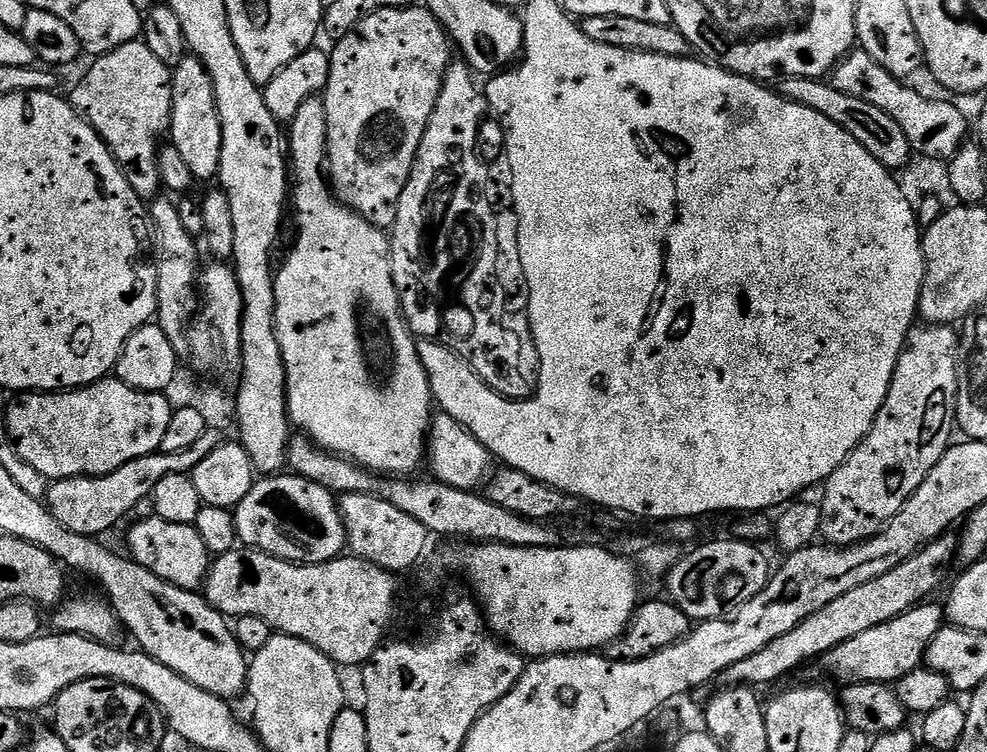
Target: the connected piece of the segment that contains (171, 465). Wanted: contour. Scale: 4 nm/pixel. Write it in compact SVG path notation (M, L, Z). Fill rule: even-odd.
M209 430L206 434L202 434L202 438L198 438L198 442L194 442L194 446L190 446L190 450L182 450L178 454L151 452L142 458L134 458L134 462L126 462L126 466L118 466L118 470L105 476L75 476L65 480L53 480L48 485L46 497L48 509L54 514L54 518L58 518L58 522L62 522L62 526L66 526L66 530L74 530L74 534L93 538L103 537L103 532L110 531L123 516L130 515L143 500L145 503L151 497L154 486L162 482L162 478L170 478L170 474L192 473L198 462L202 462L202 458L206 458L206 454L213 452L220 443L222 436L219 436L216 430Z

